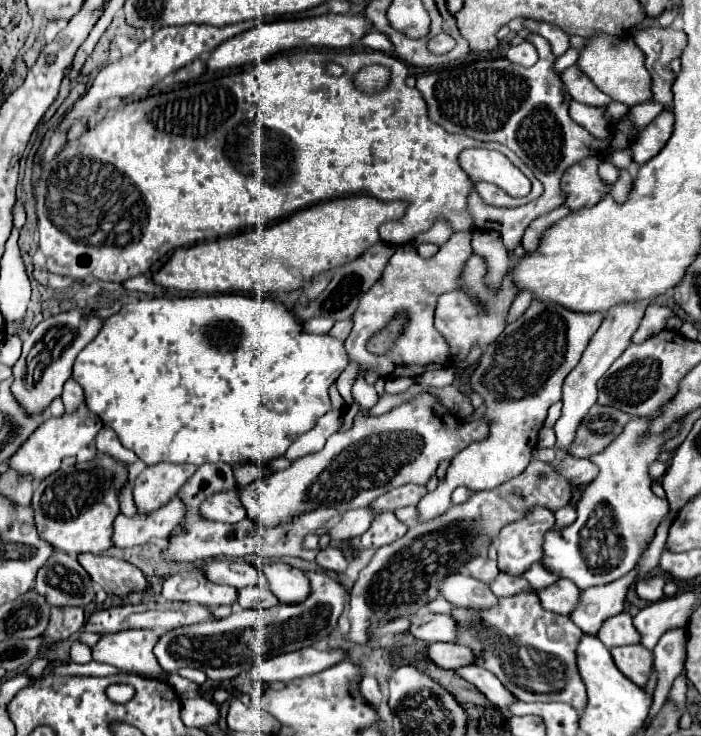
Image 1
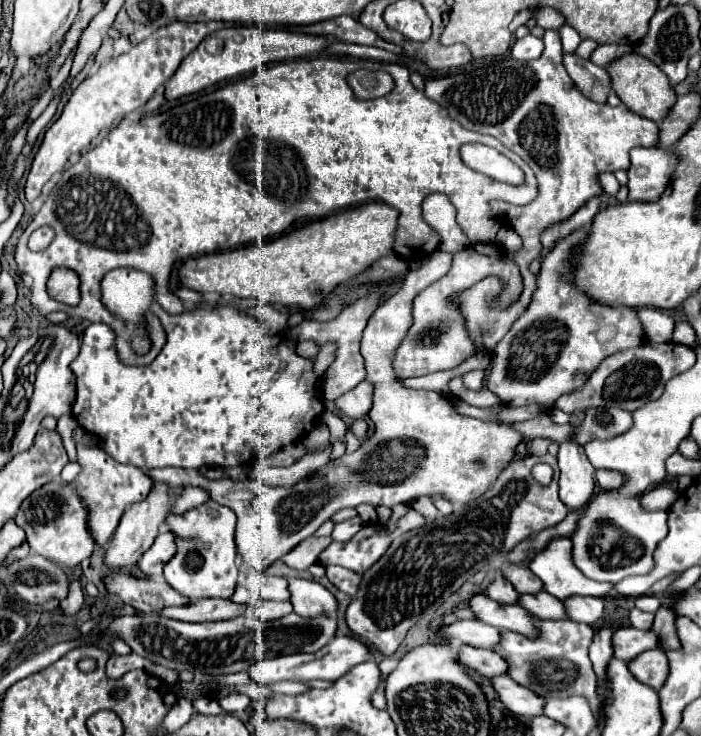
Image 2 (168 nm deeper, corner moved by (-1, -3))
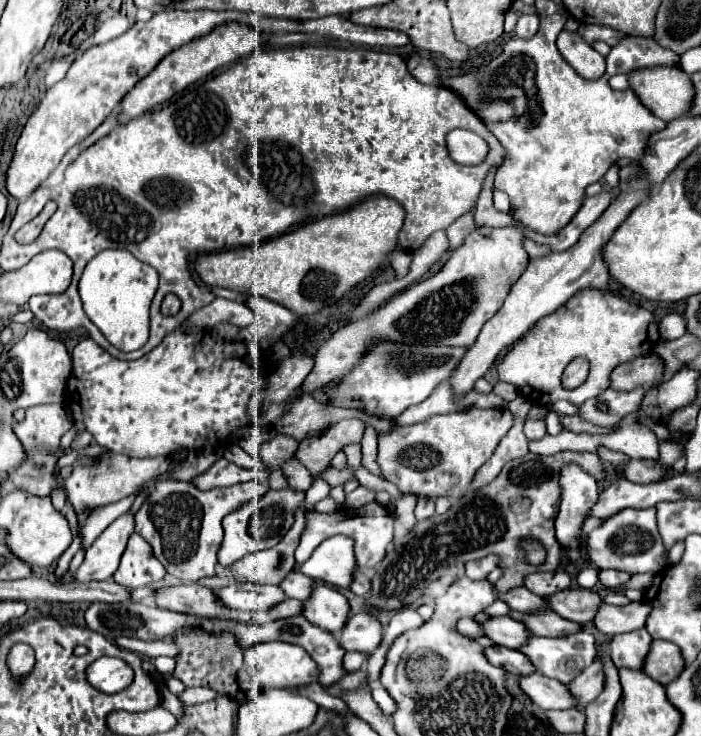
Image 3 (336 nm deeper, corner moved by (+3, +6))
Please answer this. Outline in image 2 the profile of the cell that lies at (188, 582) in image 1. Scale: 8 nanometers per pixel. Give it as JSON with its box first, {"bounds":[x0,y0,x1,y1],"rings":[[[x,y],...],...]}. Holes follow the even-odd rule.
{"bounds":[165,499,237,601],"rings":[[[211,499],[185,515],[169,513],[165,523],[177,533],[177,555],[165,565],[165,581],[183,597],[197,601],[205,597],[231,599],[237,585],[237,563],[235,563],[235,527],[237,515]]]}

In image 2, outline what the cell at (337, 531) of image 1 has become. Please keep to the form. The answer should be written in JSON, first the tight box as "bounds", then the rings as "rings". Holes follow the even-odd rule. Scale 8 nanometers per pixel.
{"bounds":[283,537,331,569],"rings":[[[313,537],[305,539],[305,543],[299,543],[289,555],[283,557],[283,561],[293,569],[307,569],[311,563],[317,561],[319,553],[331,543],[331,537]]]}

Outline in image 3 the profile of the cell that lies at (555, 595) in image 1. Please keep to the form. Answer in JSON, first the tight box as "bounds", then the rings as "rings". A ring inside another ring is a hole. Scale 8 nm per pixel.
{"bounds":[595,602,649,636],"rings":[[[629,602],[627,606],[601,606],[601,614],[595,618],[595,626],[607,634],[607,636],[617,636],[617,634],[627,634],[645,628],[645,620],[649,614],[649,606],[643,602]]]}

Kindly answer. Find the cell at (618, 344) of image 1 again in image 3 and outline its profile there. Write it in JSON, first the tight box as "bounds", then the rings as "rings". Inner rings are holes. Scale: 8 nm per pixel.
{"bounds":[555,464,599,570],"rings":[[[567,464],[561,470],[561,506],[559,506],[559,514],[555,518],[555,534],[559,544],[565,548],[567,560],[581,570],[583,566],[587,566],[587,556],[585,556],[585,548],[583,548],[583,536],[581,536],[581,526],[589,516],[589,510],[595,506],[595,502],[599,500],[599,490],[597,490],[597,482],[593,480],[593,476],[585,474],[577,464]]]}

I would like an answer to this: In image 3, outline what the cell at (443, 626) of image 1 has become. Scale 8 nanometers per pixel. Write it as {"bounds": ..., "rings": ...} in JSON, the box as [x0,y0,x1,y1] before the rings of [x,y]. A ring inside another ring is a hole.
{"bounds":[481,616,533,650],"rings":[[[499,616],[499,618],[489,618],[487,622],[481,624],[485,636],[493,638],[495,644],[507,646],[513,650],[519,650],[533,638],[533,634],[527,630],[527,626],[519,620],[513,620],[509,616]]]}

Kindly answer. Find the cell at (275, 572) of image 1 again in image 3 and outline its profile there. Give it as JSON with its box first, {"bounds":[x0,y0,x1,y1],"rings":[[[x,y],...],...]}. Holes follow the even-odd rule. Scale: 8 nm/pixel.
{"bounds":[303,584,349,634],"rings":[[[319,584],[315,586],[311,598],[305,600],[303,616],[321,630],[329,630],[331,634],[339,634],[349,620],[349,602],[335,588]]]}

